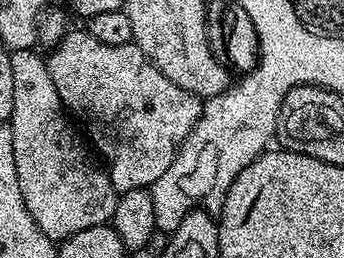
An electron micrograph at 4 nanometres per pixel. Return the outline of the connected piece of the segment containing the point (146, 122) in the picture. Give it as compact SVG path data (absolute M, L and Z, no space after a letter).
M85 28L70 29L48 51L47 61L51 80L59 92L62 104L74 119L82 118L85 121L85 126L89 129L88 141L95 150L97 145L98 155L101 153L105 157L104 169L118 195L152 187L153 182L159 180L167 168L171 168L178 148L195 128L201 115L202 99L179 88L179 84L171 84L171 80L167 80L167 76L163 76L163 72L159 72L159 68L155 68L145 53L132 42L118 46L99 44L99 40L95 40L95 36L91 36Z

